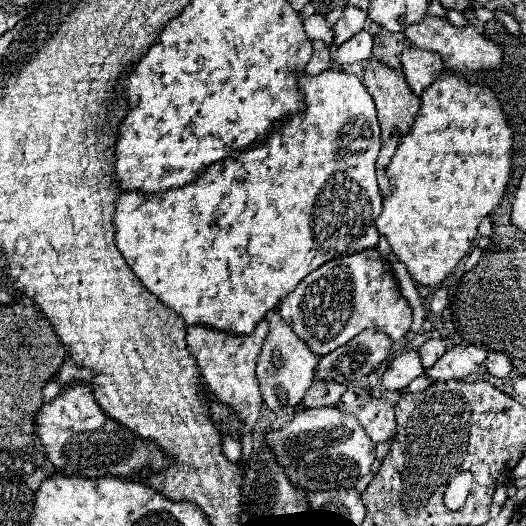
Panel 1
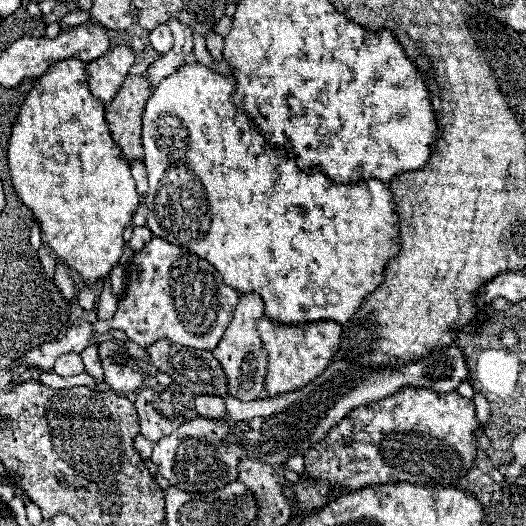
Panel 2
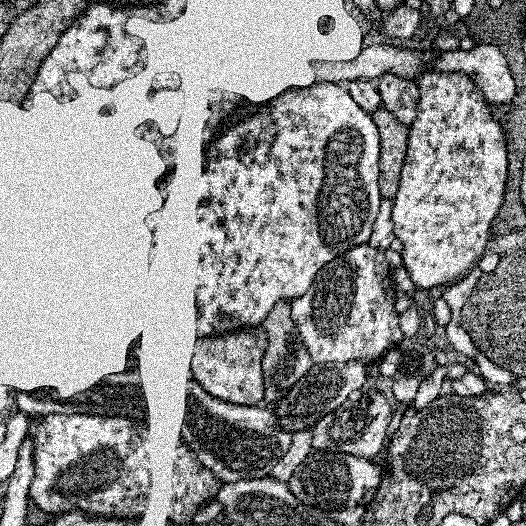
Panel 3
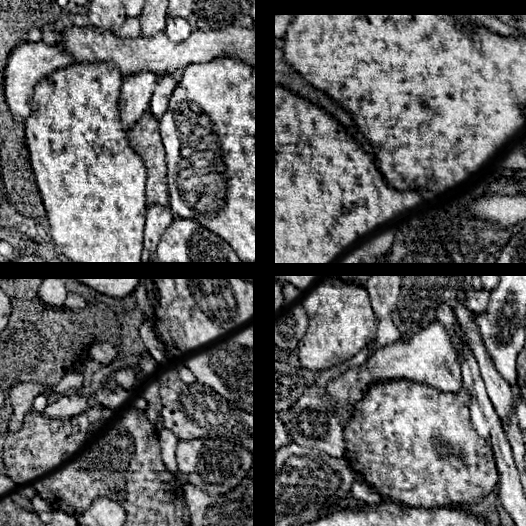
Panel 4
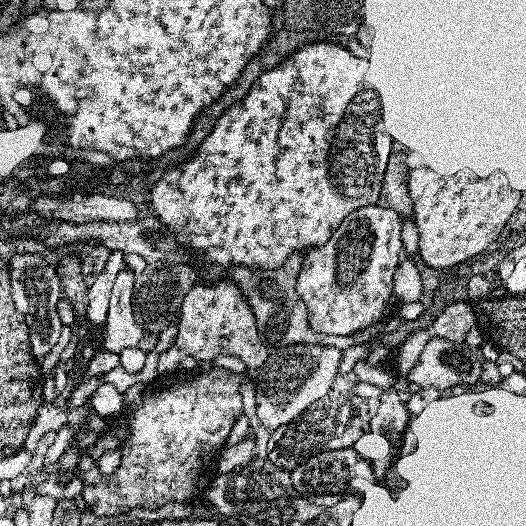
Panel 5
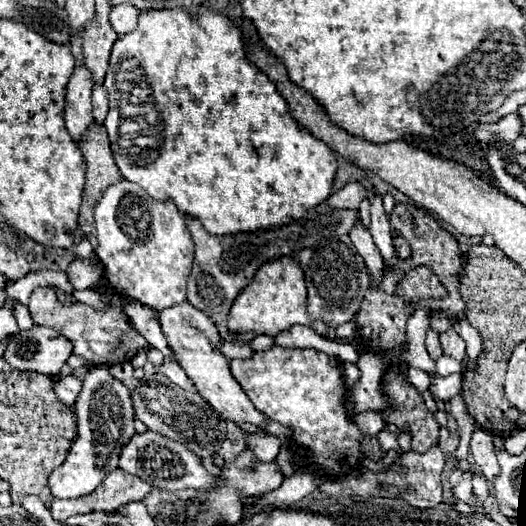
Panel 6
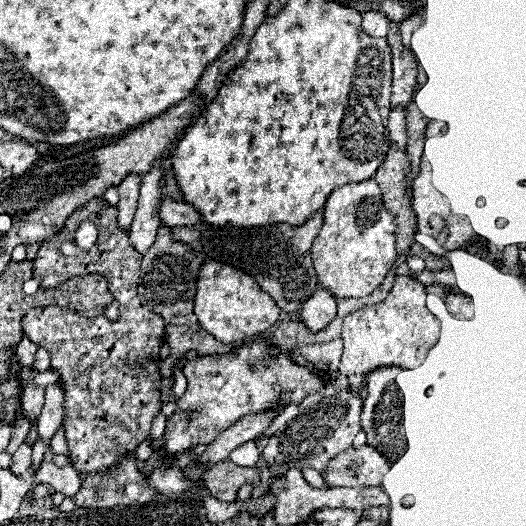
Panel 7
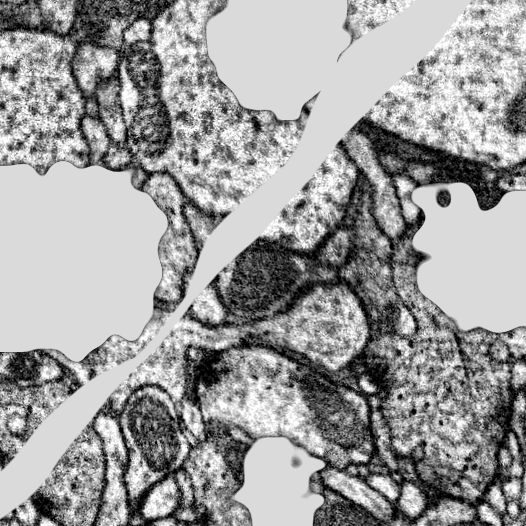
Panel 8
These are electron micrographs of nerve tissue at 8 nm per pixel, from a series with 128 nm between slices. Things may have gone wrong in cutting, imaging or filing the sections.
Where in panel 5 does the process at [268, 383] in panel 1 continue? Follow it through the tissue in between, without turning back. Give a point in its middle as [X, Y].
[282, 319]

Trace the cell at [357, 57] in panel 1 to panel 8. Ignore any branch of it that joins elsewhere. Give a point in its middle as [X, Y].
[139, 31]

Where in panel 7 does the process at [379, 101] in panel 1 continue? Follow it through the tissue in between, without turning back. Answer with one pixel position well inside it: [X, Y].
[390, 177]

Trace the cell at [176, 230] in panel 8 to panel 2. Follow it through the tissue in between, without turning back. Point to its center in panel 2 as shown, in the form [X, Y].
[171, 294]

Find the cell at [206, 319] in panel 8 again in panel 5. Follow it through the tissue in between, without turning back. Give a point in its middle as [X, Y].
[298, 375]

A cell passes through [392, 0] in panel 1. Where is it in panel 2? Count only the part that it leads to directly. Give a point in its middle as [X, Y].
[111, 9]

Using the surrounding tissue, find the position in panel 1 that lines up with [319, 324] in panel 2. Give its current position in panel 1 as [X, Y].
[206, 324]

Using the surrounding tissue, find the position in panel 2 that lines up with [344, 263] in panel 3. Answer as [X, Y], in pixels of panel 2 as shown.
[177, 246]

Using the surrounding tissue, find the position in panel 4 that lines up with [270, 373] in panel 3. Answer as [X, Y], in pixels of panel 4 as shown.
[293, 343]

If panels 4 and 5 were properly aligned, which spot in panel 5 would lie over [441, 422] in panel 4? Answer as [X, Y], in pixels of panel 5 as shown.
[128, 429]

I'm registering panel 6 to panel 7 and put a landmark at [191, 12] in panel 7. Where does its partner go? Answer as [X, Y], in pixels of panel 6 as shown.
[304, 5]

